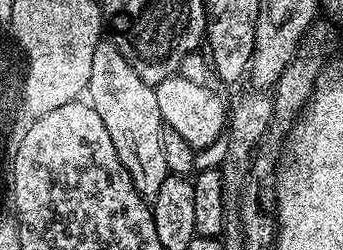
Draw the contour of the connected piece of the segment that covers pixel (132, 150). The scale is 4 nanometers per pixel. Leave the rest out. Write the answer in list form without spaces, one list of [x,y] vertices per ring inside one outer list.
[[[102,41],[92,56],[92,75],[85,94],[90,106],[100,113],[100,121],[104,121],[108,128],[108,137],[112,137],[112,145],[116,145],[124,169],[128,169],[132,185],[136,185],[143,199],[154,200],[168,174],[161,141],[164,124],[155,88],[144,82],[132,65],[128,65],[117,45]]]

